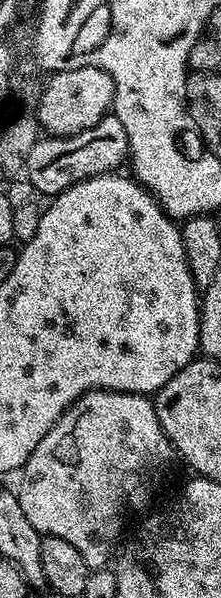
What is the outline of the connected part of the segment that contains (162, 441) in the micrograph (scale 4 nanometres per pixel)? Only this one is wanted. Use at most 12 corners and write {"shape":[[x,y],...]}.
{"shape":[[93,389],[20,470],[24,515],[98,571],[171,443]]}

